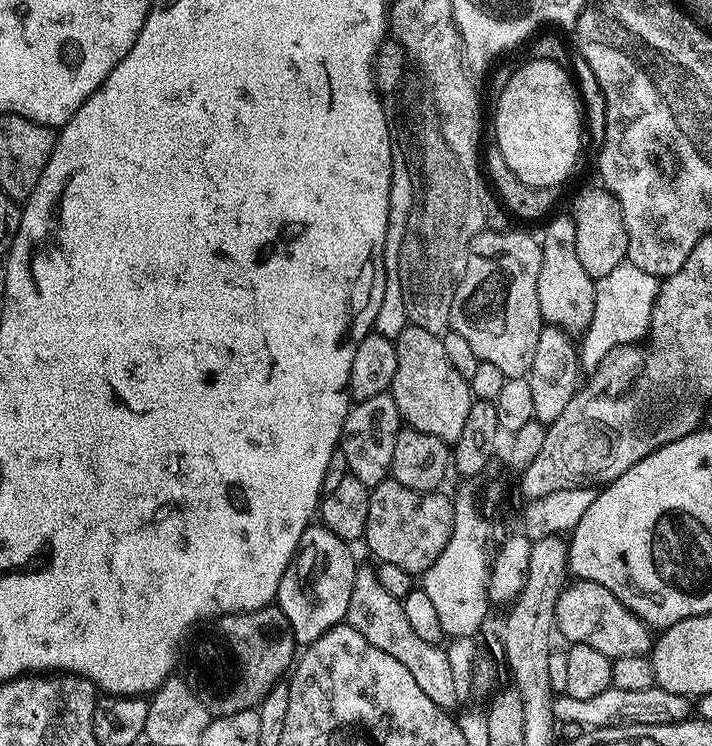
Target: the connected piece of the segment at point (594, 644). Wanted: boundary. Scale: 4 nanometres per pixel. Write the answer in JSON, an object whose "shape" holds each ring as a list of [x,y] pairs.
{"shape":[[[573,579],[565,587],[564,593],[556,603],[555,631],[559,635],[561,632],[568,639],[569,645],[591,646],[593,650],[598,650],[598,654],[606,654],[611,661],[626,658],[630,654],[649,655],[654,643],[654,632],[649,625],[645,624],[643,620],[639,620],[625,604],[618,602],[618,598],[614,598],[614,594],[610,594],[610,590],[606,590],[606,586],[598,586],[598,582],[590,582],[589,580]]]}

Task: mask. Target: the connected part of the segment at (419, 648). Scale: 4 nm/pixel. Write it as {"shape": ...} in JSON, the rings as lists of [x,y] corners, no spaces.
{"shape":[[[360,566],[356,569],[354,590],[350,590],[346,623],[354,630],[358,630],[358,634],[362,634],[362,638],[366,638],[370,646],[378,646],[378,650],[390,654],[390,658],[396,659],[397,662],[402,662],[402,666],[410,670],[414,682],[418,682],[422,694],[430,698],[430,702],[445,710],[457,707],[453,671],[450,670],[445,649],[440,644],[431,644],[423,638],[418,638],[414,630],[410,630],[410,621],[406,618],[403,603],[398,598],[394,598],[394,594],[383,589],[382,582],[378,582],[376,573],[371,567]]]}

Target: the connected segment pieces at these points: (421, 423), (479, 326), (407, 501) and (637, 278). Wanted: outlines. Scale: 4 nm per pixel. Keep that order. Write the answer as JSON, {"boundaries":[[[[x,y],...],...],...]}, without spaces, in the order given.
{"boundaries":[[[[409,324],[394,343],[398,370],[394,370],[390,395],[394,398],[394,406],[398,406],[401,421],[407,427],[430,434],[446,445],[455,445],[474,399],[468,381],[458,374],[458,370],[454,370],[454,366],[450,366],[439,335]]],[[[479,232],[468,247],[466,274],[454,294],[451,331],[462,334],[478,358],[502,370],[505,378],[527,377],[542,317],[538,306],[539,239],[528,232]]],[[[391,478],[369,491],[366,530],[362,540],[368,543],[379,563],[398,566],[416,578],[438,562],[438,554],[442,554],[442,550],[446,550],[446,542],[450,542],[456,513],[453,497],[442,493],[437,490],[417,494]]],[[[627,262],[614,266],[606,278],[596,281],[594,316],[582,333],[578,344],[580,362],[585,369],[593,370],[616,348],[635,345],[649,335],[652,326],[654,302],[660,293],[661,281],[638,270],[638,266]]]]}

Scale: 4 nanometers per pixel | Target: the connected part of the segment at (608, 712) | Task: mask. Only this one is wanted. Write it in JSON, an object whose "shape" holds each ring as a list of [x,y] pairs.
{"shape":[[[607,688],[602,694],[594,694],[594,698],[570,698],[567,694],[556,694],[552,698],[552,719],[564,723],[578,723],[584,730],[594,728],[617,728],[623,724],[638,726],[662,726],[678,724],[689,719],[687,703],[681,697],[670,694],[670,690],[651,688],[650,690],[618,690]]]}

